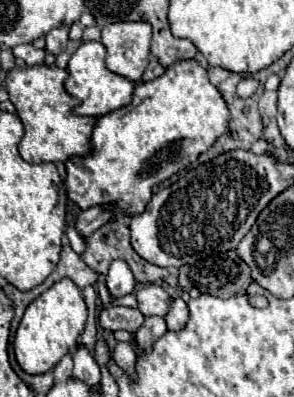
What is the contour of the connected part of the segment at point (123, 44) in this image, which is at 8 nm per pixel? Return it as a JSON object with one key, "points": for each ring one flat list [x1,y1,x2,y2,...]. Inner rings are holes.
{"points":[[115,22,103,28,101,42,107,48,107,68,139,82,149,64,149,22]]}

